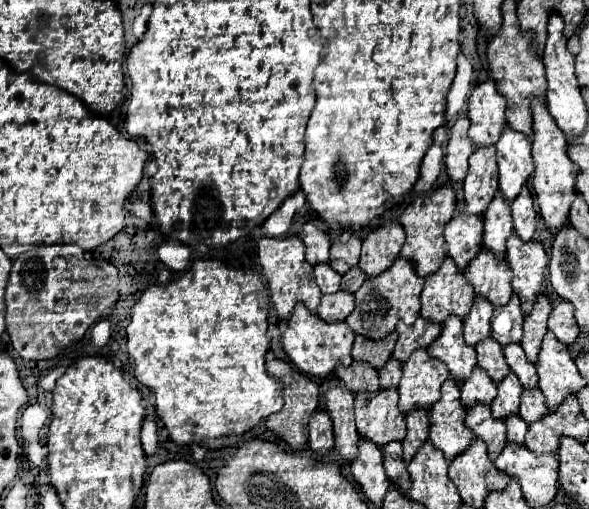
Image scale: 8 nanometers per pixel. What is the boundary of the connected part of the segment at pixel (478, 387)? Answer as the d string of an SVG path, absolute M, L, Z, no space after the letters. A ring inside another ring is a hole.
M475 368L473 376L461 384L461 404L465 408L473 408L475 404L491 404L497 396L497 384L489 380L489 374L483 368Z

